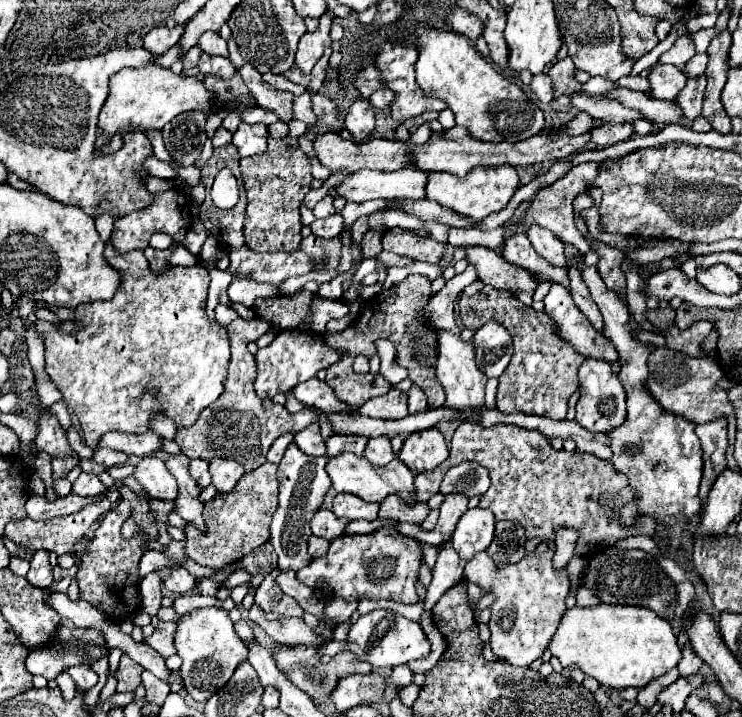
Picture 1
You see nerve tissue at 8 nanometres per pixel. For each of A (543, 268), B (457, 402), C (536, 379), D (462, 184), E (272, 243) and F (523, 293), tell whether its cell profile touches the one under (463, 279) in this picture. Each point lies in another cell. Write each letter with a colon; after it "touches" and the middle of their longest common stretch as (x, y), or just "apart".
A: apart
B: touches (449, 331)
C: touches (467, 286)
D: apart
E: apart
F: touches (475, 268)

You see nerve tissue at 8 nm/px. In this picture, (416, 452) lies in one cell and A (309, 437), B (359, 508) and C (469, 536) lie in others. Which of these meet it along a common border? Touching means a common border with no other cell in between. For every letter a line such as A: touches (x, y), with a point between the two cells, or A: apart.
A: apart
B: apart
C: apart

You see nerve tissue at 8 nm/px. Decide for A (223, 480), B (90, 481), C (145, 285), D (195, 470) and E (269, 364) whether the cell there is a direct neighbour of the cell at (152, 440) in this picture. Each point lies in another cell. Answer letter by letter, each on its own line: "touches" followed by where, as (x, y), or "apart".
A: apart
B: apart
C: touches (119, 431)
D: apart
E: apart

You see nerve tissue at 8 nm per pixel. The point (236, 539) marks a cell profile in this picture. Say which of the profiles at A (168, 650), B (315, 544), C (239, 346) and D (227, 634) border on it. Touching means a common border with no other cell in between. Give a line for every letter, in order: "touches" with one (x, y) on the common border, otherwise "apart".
A: apart
B: apart
C: touches (256, 467)
D: apart

